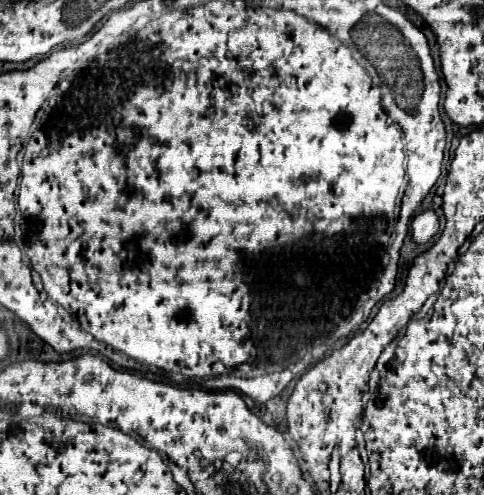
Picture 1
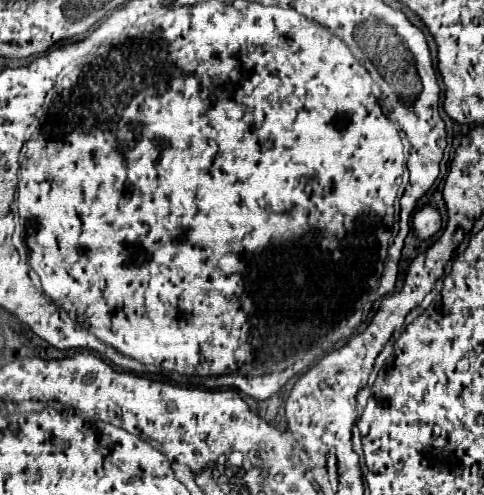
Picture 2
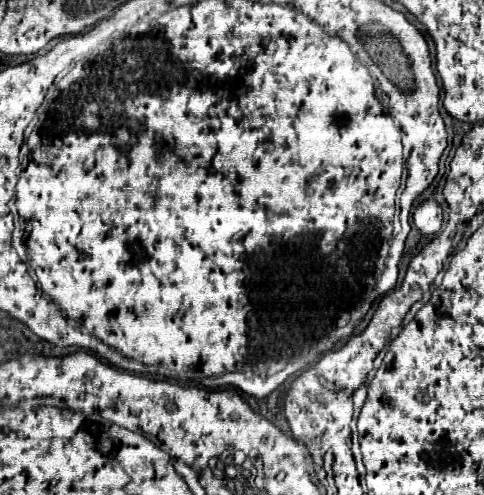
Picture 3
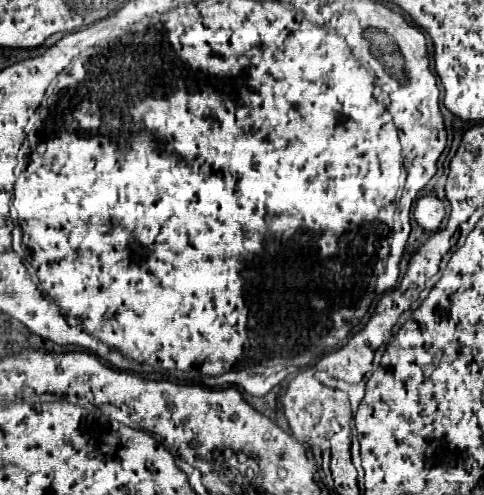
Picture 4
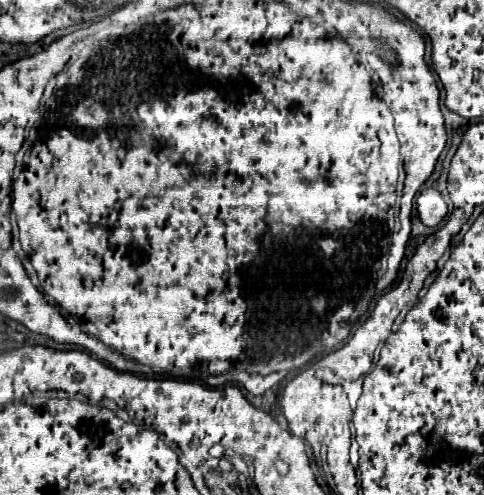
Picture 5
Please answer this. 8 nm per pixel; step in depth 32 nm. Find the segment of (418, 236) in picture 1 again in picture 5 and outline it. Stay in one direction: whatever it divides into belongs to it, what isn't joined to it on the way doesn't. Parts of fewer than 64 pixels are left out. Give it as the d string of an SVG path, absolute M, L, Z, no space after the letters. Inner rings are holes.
M436 188L424 190L416 200L418 220L428 228L436 228L444 220L446 212L448 212L448 206Z

